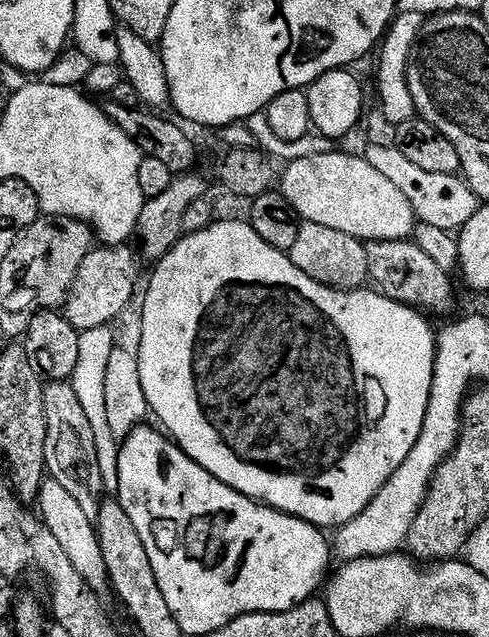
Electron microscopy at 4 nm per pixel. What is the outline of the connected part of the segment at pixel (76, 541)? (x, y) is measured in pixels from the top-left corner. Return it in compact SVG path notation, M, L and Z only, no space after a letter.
M44 478L37 500L37 514L50 532L57 537L59 544L65 549L65 554L70 562L81 573L89 588L93 589L100 597L106 596L111 591L111 578L107 575L105 557L101 557L101 545L99 535L95 532L95 524L92 519L85 517L85 512L75 498L63 488L57 485L53 478Z

